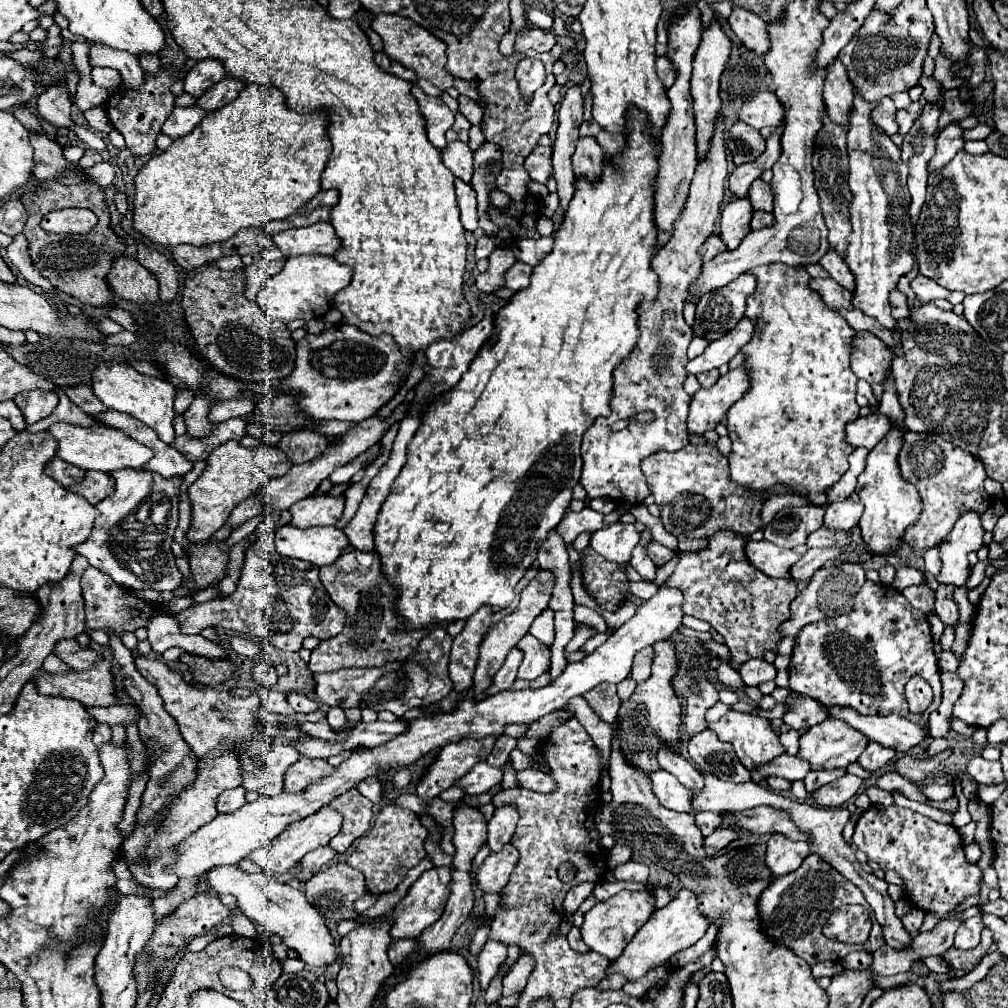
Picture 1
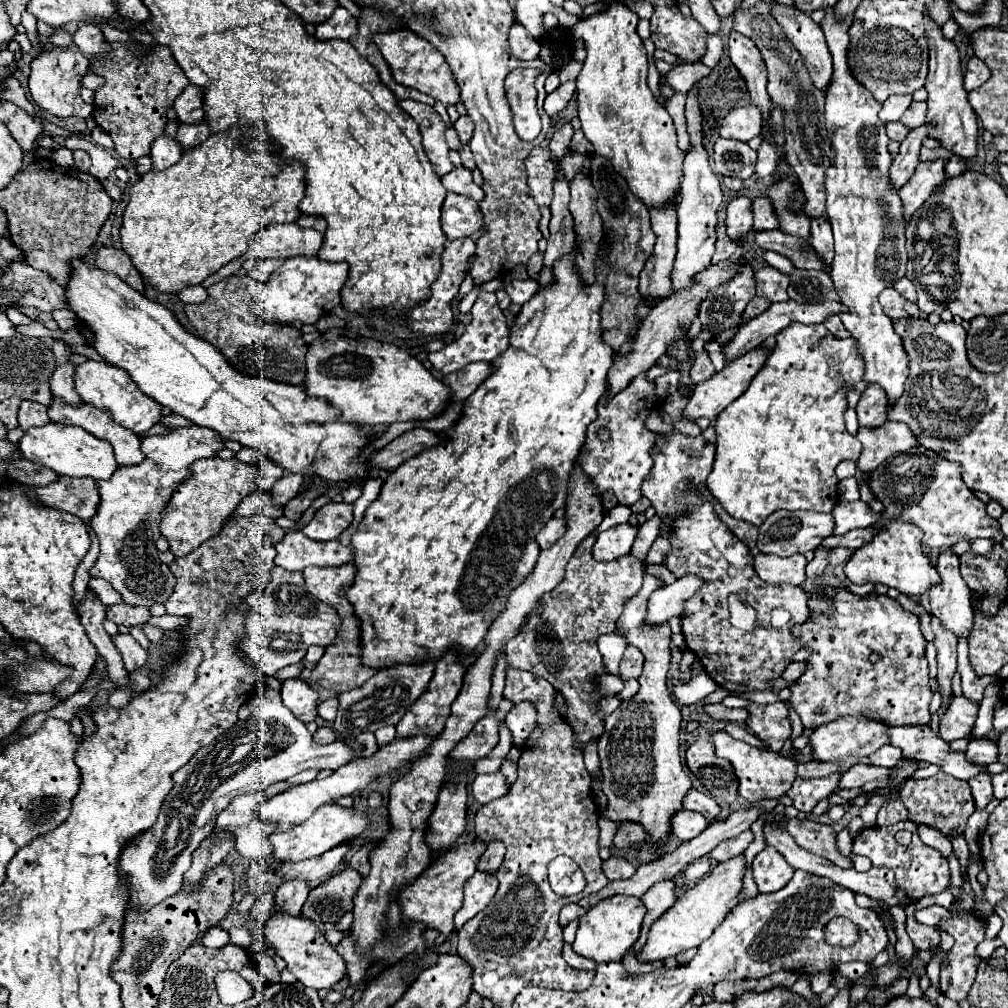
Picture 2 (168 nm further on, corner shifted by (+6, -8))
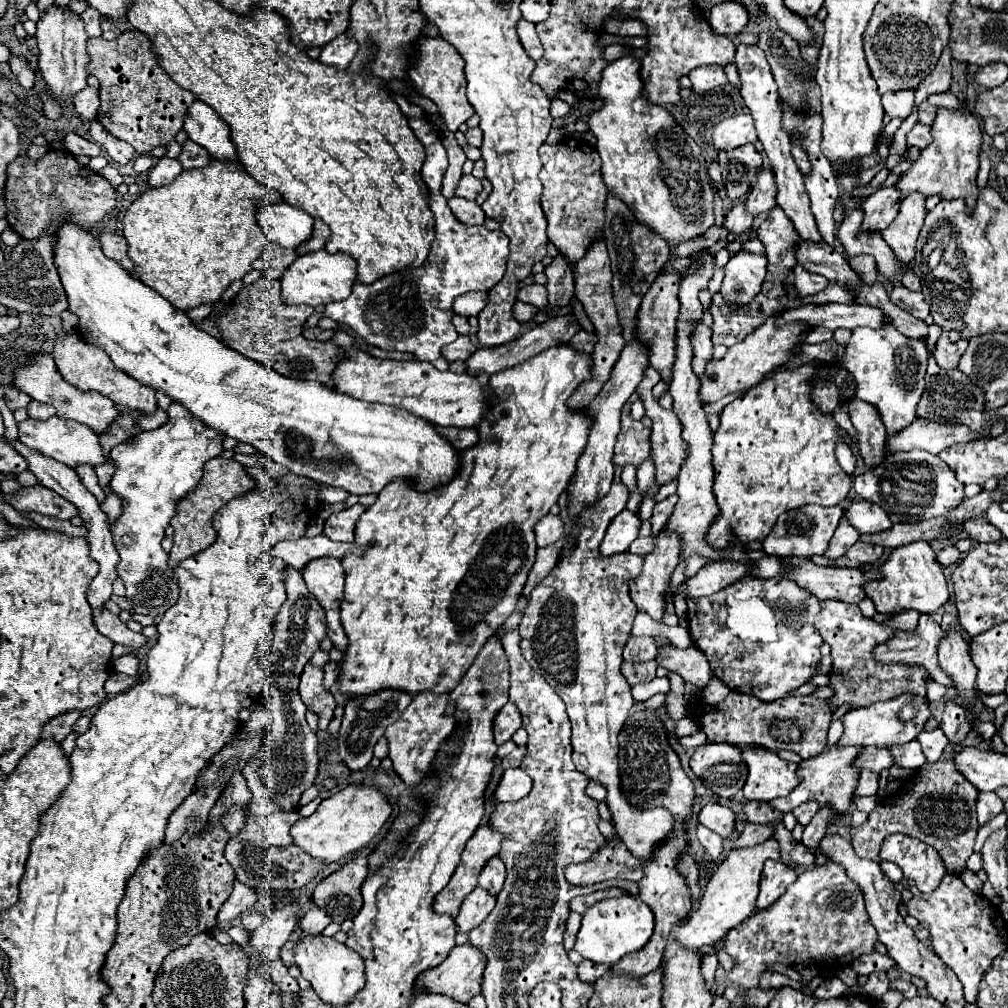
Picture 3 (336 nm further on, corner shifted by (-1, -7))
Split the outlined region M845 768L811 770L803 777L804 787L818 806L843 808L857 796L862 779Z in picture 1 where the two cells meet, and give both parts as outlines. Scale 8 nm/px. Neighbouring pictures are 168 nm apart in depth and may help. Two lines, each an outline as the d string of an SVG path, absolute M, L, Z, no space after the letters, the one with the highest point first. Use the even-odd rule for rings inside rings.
M845 768L811 770L806 777L803 777L805 790L810 795L814 794L817 789L829 785L832 781L837 781L839 777L846 775L846 771Z
M846 772L846 775L817 789L817 792L810 796L818 806L823 808L843 808L852 797L857 796L861 785L862 779L860 777Z

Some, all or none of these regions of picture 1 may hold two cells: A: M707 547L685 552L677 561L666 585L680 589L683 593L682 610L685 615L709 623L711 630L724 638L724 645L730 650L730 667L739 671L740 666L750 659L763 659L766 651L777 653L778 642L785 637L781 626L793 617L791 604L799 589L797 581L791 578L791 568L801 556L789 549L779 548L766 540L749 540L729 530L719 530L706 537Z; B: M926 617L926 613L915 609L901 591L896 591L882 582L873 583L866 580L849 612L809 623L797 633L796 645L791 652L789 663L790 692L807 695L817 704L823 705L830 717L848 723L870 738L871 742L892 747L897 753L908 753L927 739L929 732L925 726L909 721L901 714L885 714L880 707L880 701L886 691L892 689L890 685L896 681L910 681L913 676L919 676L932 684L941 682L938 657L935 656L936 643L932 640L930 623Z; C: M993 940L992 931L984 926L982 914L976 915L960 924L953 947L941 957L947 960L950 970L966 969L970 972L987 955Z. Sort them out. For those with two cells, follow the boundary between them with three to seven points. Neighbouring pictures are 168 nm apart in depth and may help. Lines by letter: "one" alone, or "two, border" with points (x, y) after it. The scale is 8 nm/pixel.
A: two, border (747, 539), (744, 546), (745, 554), (747, 560), (755, 568), (768, 576), (791, 578)
B: two, border (828, 711), (831, 707), (850, 707), (862, 715), (885, 714)
C: two, border (984, 926), (980, 932), (980, 941), (973, 948), (962, 949), (953, 946)

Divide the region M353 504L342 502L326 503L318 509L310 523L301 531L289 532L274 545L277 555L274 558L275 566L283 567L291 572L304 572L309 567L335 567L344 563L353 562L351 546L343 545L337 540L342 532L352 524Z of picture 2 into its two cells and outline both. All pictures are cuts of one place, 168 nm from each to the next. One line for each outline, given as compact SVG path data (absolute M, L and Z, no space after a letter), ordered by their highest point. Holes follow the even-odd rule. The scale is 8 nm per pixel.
M342 502L326 503L318 509L310 523L304 526L301 533L316 541L337 540L342 532L352 524L353 504Z
M301 531L289 532L274 545L277 555L275 566L291 572L304 572L309 567L335 567L353 562L351 546L339 540L316 541L304 536Z

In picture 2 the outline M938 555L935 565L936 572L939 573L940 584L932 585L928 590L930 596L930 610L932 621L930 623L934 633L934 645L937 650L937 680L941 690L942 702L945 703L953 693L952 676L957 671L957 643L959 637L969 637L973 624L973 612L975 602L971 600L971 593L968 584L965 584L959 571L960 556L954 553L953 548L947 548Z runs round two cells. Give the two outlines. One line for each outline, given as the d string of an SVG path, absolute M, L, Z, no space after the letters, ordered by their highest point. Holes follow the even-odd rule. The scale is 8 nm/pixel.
M947 548L941 552L935 565L936 572L939 573L940 584L932 585L932 588L927 591L930 596L929 612L937 620L940 620L941 624L944 624L945 628L949 629L949 632L953 632L958 638L969 637L975 610L975 607L972 608L972 605L975 605L975 602L971 600L968 584L965 584L959 571L960 556L954 553L953 548Z
M932 617L931 629L934 633L934 645L937 650L937 680L941 690L942 702L945 703L953 693L952 676L957 671L957 643L958 637L949 632L940 620Z

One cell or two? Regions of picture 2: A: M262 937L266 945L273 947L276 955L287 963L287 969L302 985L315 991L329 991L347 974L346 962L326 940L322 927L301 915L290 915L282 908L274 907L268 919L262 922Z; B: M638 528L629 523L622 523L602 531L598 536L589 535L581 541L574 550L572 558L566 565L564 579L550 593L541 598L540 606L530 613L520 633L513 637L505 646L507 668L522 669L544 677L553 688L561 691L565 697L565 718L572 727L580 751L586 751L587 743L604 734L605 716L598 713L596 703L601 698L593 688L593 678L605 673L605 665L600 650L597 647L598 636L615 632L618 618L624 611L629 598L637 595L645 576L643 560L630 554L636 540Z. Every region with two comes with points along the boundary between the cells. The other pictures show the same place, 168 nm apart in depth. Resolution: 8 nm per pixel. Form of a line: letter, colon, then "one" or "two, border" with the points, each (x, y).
A: one
B: two, border (596, 536), (591, 546), (591, 554), (596, 560), (604, 562), (629, 554)

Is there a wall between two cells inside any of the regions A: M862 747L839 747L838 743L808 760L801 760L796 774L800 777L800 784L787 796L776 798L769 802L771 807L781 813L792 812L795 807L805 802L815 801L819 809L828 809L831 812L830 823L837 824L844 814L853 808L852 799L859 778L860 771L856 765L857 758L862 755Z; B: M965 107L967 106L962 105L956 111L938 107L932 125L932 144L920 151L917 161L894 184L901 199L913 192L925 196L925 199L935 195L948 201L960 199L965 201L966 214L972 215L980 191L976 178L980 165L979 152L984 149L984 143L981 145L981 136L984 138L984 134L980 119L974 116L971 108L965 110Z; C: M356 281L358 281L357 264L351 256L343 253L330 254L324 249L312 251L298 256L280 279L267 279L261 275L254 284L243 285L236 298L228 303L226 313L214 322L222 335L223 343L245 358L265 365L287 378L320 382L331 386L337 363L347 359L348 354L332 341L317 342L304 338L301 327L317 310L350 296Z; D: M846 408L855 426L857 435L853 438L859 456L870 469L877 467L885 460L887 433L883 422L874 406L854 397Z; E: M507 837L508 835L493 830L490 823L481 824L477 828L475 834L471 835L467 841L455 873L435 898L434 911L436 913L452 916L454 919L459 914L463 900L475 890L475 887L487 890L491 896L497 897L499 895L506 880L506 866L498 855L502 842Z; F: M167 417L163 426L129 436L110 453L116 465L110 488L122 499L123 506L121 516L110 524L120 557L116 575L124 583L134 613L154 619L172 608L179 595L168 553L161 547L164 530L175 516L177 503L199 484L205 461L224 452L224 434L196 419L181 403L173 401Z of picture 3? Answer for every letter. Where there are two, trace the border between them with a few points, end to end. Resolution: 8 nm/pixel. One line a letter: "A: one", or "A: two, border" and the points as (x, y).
A: one
B: one
C: two, border (280, 279), (281, 297), (287, 303), (303, 303), (312, 306), (316, 310)
D: one
E: two, border (497, 855), (480, 871), (477, 877), (478, 886)
F: one

